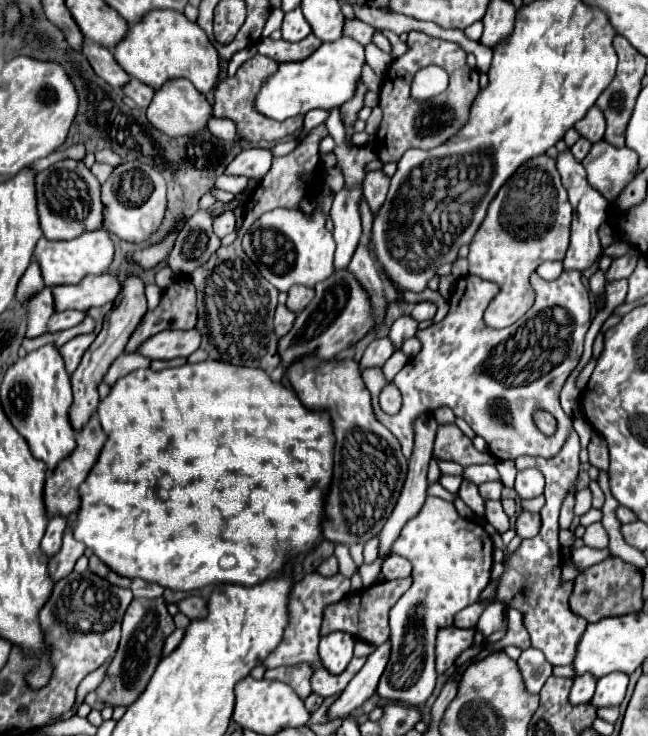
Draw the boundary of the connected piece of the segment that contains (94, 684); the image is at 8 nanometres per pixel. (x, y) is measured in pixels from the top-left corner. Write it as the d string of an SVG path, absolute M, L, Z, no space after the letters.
M106 662L106 664L102 664L100 666L100 670L94 670L94 672L90 672L82 682L80 682L80 686L78 686L78 692L76 692L76 704L74 704L74 709L77 711L78 706L84 702L84 696L88 694L88 692L92 692L92 690L96 690L98 686L100 686L100 682L104 680L104 674L106 674L106 668L108 668L108 664L110 662Z

